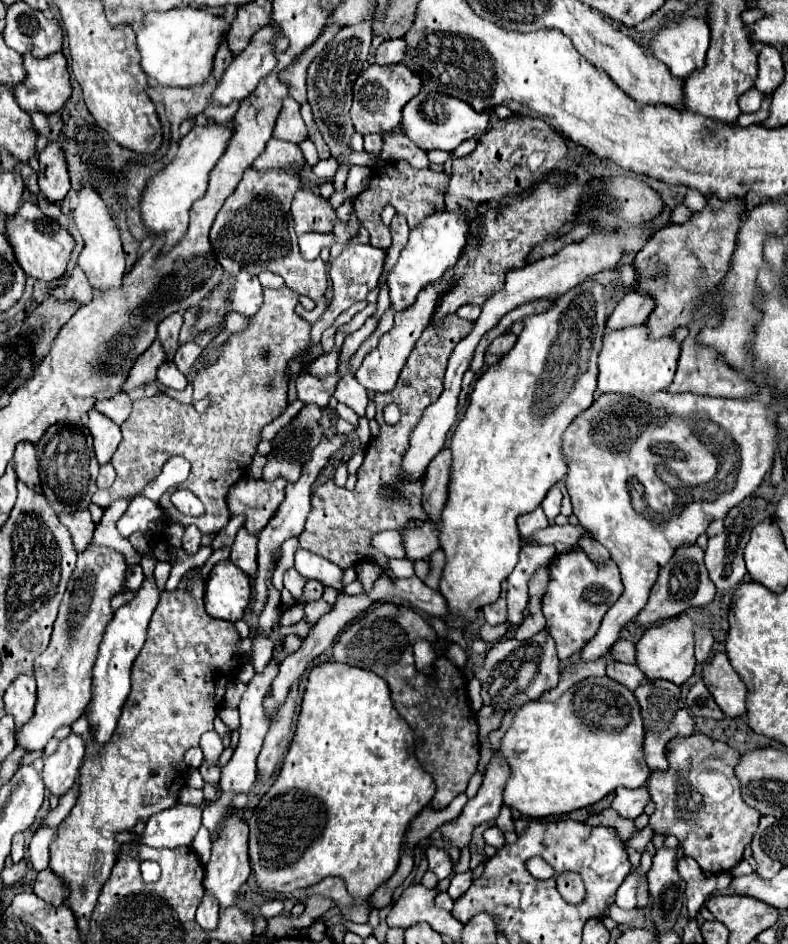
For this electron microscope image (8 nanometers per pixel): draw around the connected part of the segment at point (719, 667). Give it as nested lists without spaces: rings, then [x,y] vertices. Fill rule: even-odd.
[[[717,652],[713,662],[703,666],[703,682],[727,718],[745,716],[747,686],[729,664],[725,652]]]

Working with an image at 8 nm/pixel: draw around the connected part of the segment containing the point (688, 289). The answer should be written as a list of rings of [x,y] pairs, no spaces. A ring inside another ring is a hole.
[[[711,194],[707,196],[707,206],[699,212],[693,212],[689,222],[669,222],[663,230],[653,234],[643,250],[637,252],[637,292],[655,300],[655,310],[645,322],[645,326],[649,328],[649,340],[673,336],[679,326],[689,326],[693,322],[693,312],[699,306],[699,296],[709,292],[727,274],[743,214],[745,198],[719,200]]]

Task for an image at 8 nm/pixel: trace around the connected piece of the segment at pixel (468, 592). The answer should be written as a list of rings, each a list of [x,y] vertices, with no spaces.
[[[589,278],[571,288],[567,294],[555,298],[545,312],[527,316],[523,320],[525,328],[517,336],[515,346],[475,382],[467,412],[451,438],[453,466],[449,500],[441,514],[441,548],[447,554],[447,566],[443,570],[439,592],[447,596],[449,610],[455,614],[449,616],[449,626],[465,628],[477,618],[477,610],[481,606],[499,598],[501,582],[515,568],[521,548],[521,534],[515,522],[517,516],[529,514],[541,506],[549,488],[567,474],[563,432],[593,404],[597,388],[597,356],[609,312],[605,292],[607,288],[603,284]]]

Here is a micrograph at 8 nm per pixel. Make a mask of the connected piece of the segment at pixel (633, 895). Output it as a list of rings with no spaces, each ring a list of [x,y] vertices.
[[[631,872],[631,874],[627,876],[627,880],[619,886],[619,890],[617,890],[617,894],[615,894],[615,904],[617,904],[619,908],[631,910],[631,908],[637,906],[637,888],[639,888],[641,880],[643,880],[643,874]]]

